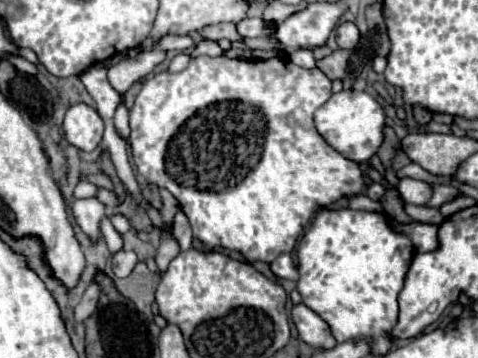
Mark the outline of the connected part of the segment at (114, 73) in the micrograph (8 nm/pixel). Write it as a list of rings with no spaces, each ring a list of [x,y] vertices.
[[[151,50],[151,52],[141,52],[139,56],[129,58],[125,62],[119,62],[117,66],[111,66],[109,68],[111,86],[119,94],[125,94],[133,82],[155,72],[155,68],[165,60],[165,56],[167,56],[165,50]]]

